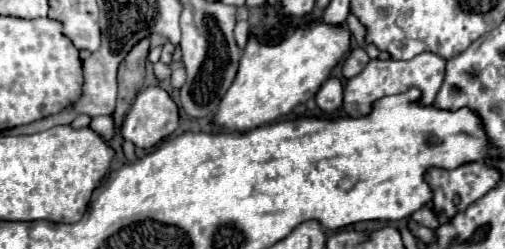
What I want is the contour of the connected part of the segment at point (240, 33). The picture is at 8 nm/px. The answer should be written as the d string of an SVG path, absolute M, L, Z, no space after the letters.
M237 21L237 25L235 25L235 41L237 41L237 45L241 49L245 47L247 35L249 35L249 23L247 21Z

